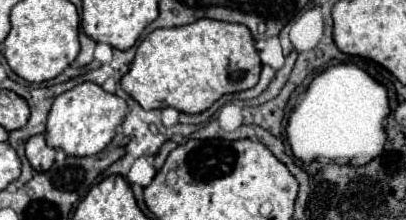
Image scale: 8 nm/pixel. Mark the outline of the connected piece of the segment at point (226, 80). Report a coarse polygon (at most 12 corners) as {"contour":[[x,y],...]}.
{"contour":[[198,19],[138,45],[122,89],[202,113],[254,87],[246,25]]}

